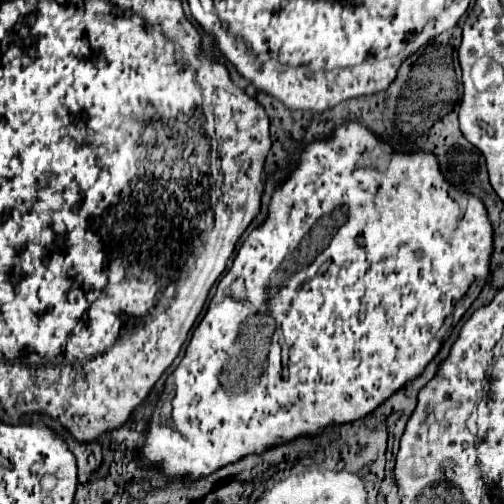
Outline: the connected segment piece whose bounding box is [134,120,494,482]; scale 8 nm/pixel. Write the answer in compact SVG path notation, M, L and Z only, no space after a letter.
M356 120L336 126L328 138L308 144L284 184L276 186L270 198L266 220L242 242L232 268L222 278L224 286L218 286L202 322L192 334L184 360L164 380L160 402L156 402L150 424L146 428L146 440L142 446L134 448L134 458L142 464L144 470L158 468L160 474L168 480L196 482L228 464L238 462L248 454L262 454L302 436L320 436L330 426L348 424L368 416L376 410L376 406L384 404L388 396L396 394L404 384L420 376L428 362L440 352L442 344L450 338L452 328L460 322L460 318L466 314L466 310L488 282L492 252L494 228L490 224L486 206L478 196L452 188L452 184L440 172L440 162L436 156L422 150L408 154L396 152L386 140Z

